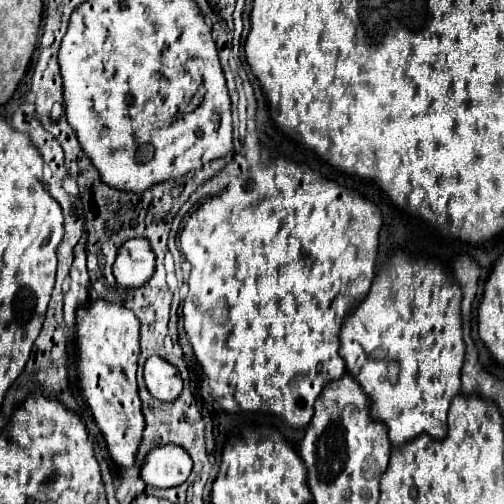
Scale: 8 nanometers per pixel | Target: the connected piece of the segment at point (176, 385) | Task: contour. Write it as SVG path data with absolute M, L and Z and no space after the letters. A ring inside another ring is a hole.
M151 356L145 362L145 384L151 396L161 402L173 402L183 390L183 378L177 368L159 356Z

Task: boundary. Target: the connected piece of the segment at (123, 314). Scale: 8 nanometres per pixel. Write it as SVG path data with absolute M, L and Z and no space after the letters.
M95 300L79 310L77 318L79 348L79 386L101 428L111 458L121 470L135 466L135 456L143 438L143 410L137 394L137 360L139 360L139 320L119 304Z

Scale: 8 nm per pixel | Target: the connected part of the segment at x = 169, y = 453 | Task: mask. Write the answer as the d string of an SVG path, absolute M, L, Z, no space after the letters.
M175 444L153 448L141 468L141 478L155 488L175 488L191 476L191 456Z

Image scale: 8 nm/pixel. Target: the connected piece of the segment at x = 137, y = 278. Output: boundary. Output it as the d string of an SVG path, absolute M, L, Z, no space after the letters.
M127 240L113 264L113 276L121 288L139 288L155 272L155 254L147 240Z

